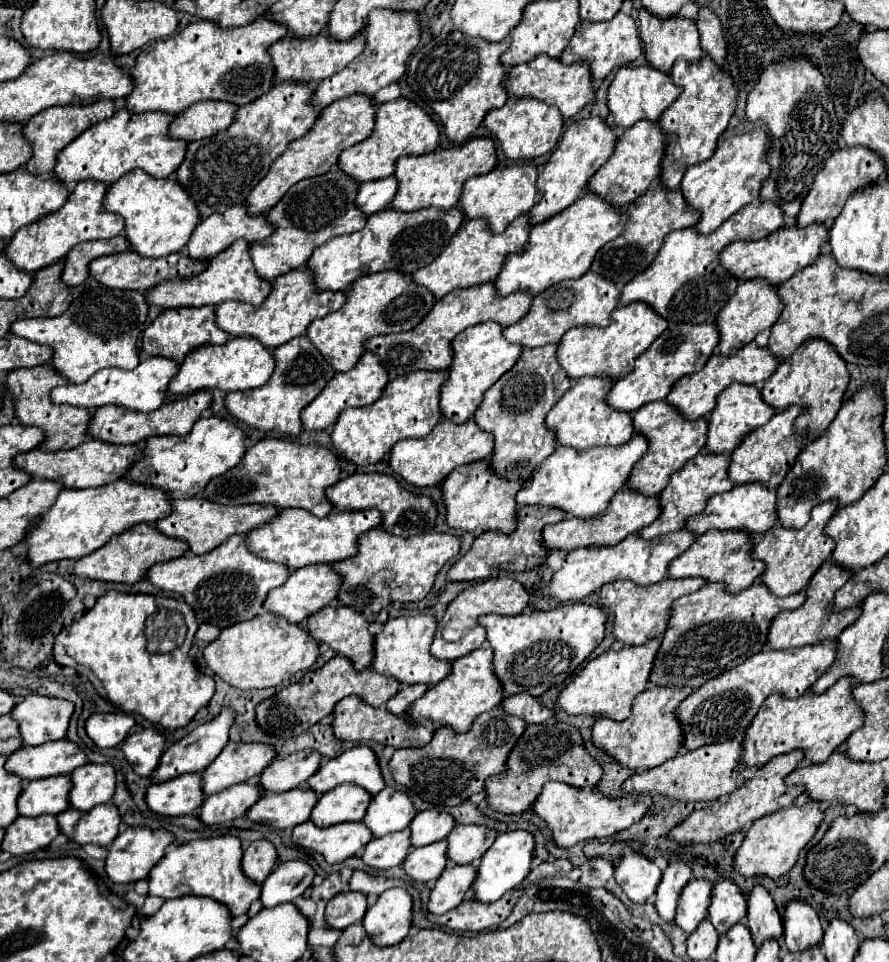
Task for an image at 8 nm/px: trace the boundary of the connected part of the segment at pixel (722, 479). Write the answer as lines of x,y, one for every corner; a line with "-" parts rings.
701,452
697,454
693,460
689,460
685,464
685,468
681,472
675,472
669,480
669,484
665,486
665,490
659,494
661,498
661,506
663,506
663,512
659,514
659,518
649,524
647,528
643,528
639,534
647,540
655,538
655,536
661,536
661,534
669,534
669,532
677,532
685,526
687,518
691,518
693,514
701,512
707,504
707,500
715,494
721,494
721,492
727,492
731,490
735,484
731,484
727,480
727,456
729,454
723,454
723,456
711,456
711,452

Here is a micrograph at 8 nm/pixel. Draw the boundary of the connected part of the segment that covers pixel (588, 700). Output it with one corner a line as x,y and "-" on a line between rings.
647,640
641,646
623,646
623,650
609,650
599,658
591,660
577,678
563,688
557,698
559,708
567,714
589,714
589,716
607,716
613,720
625,720
631,714
631,704
637,694
647,690
651,668
655,662
655,652
659,650
659,640

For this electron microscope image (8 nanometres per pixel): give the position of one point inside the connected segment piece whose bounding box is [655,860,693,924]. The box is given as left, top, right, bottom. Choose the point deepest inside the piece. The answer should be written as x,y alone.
677,874

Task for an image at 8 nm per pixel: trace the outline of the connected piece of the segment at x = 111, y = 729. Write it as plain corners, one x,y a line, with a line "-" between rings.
115,712
115,714
93,714
87,720
89,728
89,738
99,746
99,748
115,748
123,744
125,736
129,730
135,726
135,718
125,712

